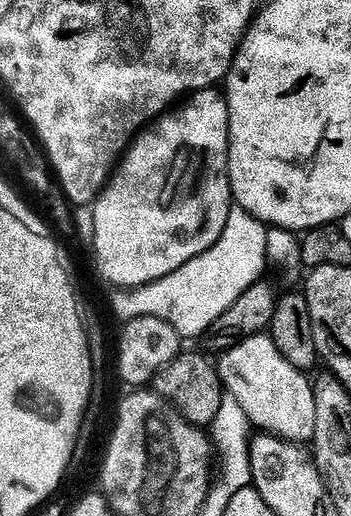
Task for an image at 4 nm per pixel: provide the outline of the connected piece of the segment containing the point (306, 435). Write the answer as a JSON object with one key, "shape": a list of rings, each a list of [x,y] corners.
{"shape":[[[270,335],[250,336],[233,345],[217,360],[223,387],[237,402],[256,429],[272,436],[279,436],[290,444],[310,445],[317,430],[317,402],[315,389],[308,373],[289,366],[281,358],[281,350],[271,341]]]}

